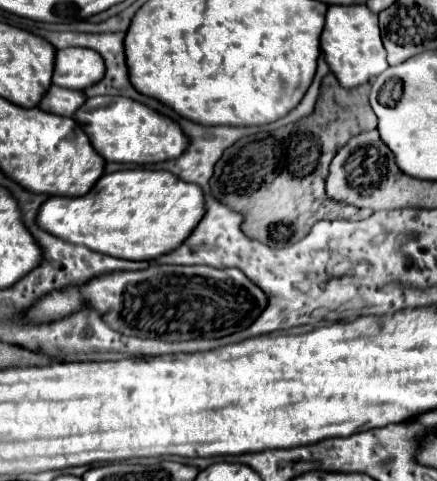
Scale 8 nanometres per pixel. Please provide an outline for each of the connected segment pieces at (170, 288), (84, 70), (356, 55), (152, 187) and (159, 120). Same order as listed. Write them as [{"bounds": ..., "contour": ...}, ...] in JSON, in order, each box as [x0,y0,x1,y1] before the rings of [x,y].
[{"bounds":[27,265,267,341],"contour":[[[151,265],[143,271],[125,271],[125,273],[111,273],[111,275],[103,275],[103,279],[93,279],[89,285],[85,287],[69,287],[69,289],[61,289],[61,291],[53,291],[51,295],[45,295],[43,299],[39,299],[37,307],[31,307],[31,311],[27,313],[29,319],[33,321],[55,321],[55,319],[63,319],[75,311],[79,311],[79,307],[83,307],[85,303],[89,303],[91,307],[95,307],[101,315],[103,315],[103,321],[109,323],[115,331],[123,333],[123,335],[137,335],[137,337],[155,337],[155,339],[165,339],[165,341],[185,341],[185,339],[217,339],[217,337],[225,337],[225,335],[231,335],[235,331],[243,331],[247,325],[251,325],[263,311],[263,307],[267,305],[267,297],[265,293],[255,285],[251,283],[251,279],[247,279],[239,269],[215,269],[215,267],[207,267],[207,265]]]},{"bounds":[53,47,105,89],"contour":[[[67,47],[57,51],[53,85],[67,87],[67,89],[85,89],[105,75],[105,61],[103,57],[85,47]]]},{"bounds":[321,5,389,89],"contour":[[[331,5],[321,35],[321,49],[325,51],[325,59],[331,71],[347,89],[367,83],[371,77],[377,77],[389,67],[385,59],[387,51],[381,41],[377,15],[371,13],[367,5]]]},{"bounds":[37,169,205,261],"contour":[[[127,169],[117,173],[103,175],[97,185],[83,197],[51,197],[39,209],[37,223],[59,235],[59,239],[91,247],[93,251],[107,253],[111,257],[131,259],[131,261],[145,261],[157,259],[169,251],[175,251],[185,243],[185,239],[193,233],[199,221],[205,217],[205,195],[199,185],[181,181],[177,175],[169,171],[155,171],[155,169]]]},{"bounds":[73,97,189,165],"contour":[[[91,97],[73,117],[79,121],[83,131],[89,135],[91,145],[105,161],[153,165],[179,157],[189,145],[189,137],[181,131],[177,121],[129,97]]]}]

